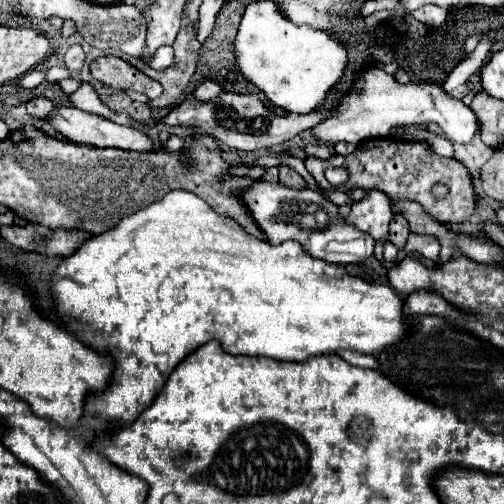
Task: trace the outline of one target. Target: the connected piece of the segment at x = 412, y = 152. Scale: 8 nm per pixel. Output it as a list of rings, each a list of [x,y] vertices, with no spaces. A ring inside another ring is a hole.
[[[374,138],[362,142],[354,154],[348,156],[332,156],[332,160],[306,158],[306,170],[322,188],[332,188],[324,178],[324,170],[330,166],[340,166],[348,170],[348,182],[338,186],[336,190],[350,188],[378,188],[390,196],[392,202],[398,200],[414,200],[418,202],[430,216],[434,216],[442,224],[458,224],[464,222],[474,212],[474,188],[472,180],[464,166],[458,166],[454,158],[442,158],[432,154],[422,142],[402,142],[394,138]],[[434,184],[448,186],[448,194],[444,198],[436,198],[432,194]]]

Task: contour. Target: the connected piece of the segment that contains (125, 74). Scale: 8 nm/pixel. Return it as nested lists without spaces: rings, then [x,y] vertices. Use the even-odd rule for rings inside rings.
[[[100,56],[90,64],[90,74],[92,78],[120,88],[120,90],[136,90],[146,94],[148,98],[158,98],[162,94],[160,82],[148,78],[128,62],[116,56]]]

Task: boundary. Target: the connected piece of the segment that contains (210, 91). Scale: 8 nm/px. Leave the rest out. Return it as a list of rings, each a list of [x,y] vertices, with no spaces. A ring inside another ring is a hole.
[[[204,80],[198,88],[196,88],[196,92],[194,92],[194,96],[198,98],[198,100],[208,100],[208,98],[214,98],[214,96],[218,96],[218,94],[222,94],[224,90],[222,90],[222,86],[220,84],[216,84],[216,82],[212,82],[212,80]]]

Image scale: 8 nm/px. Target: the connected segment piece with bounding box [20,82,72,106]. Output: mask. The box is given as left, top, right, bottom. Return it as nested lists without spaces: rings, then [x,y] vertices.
[[[44,82],[44,84],[40,84],[40,86],[32,88],[32,90],[26,90],[26,88],[20,88],[20,90],[22,90],[22,102],[28,102],[32,98],[42,96],[42,98],[52,100],[56,106],[72,106],[70,98],[66,98],[60,84],[56,84],[56,82]]]

